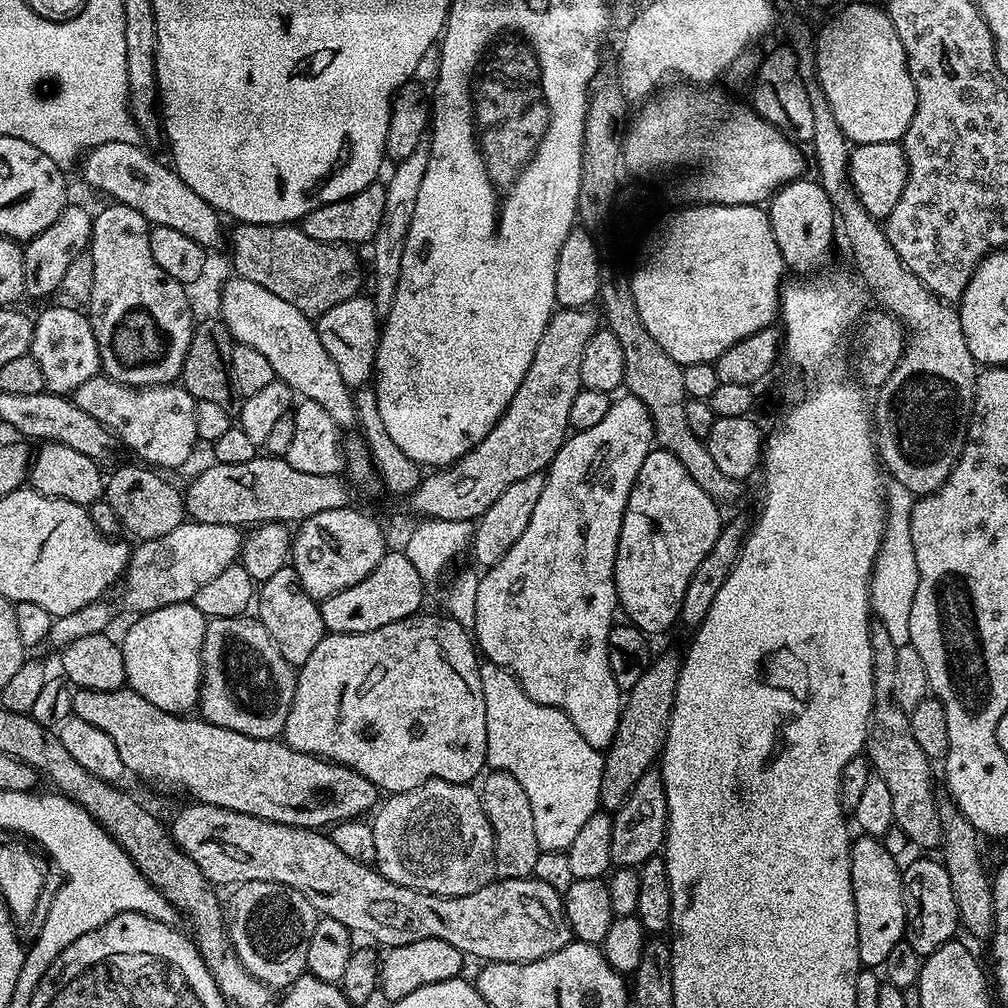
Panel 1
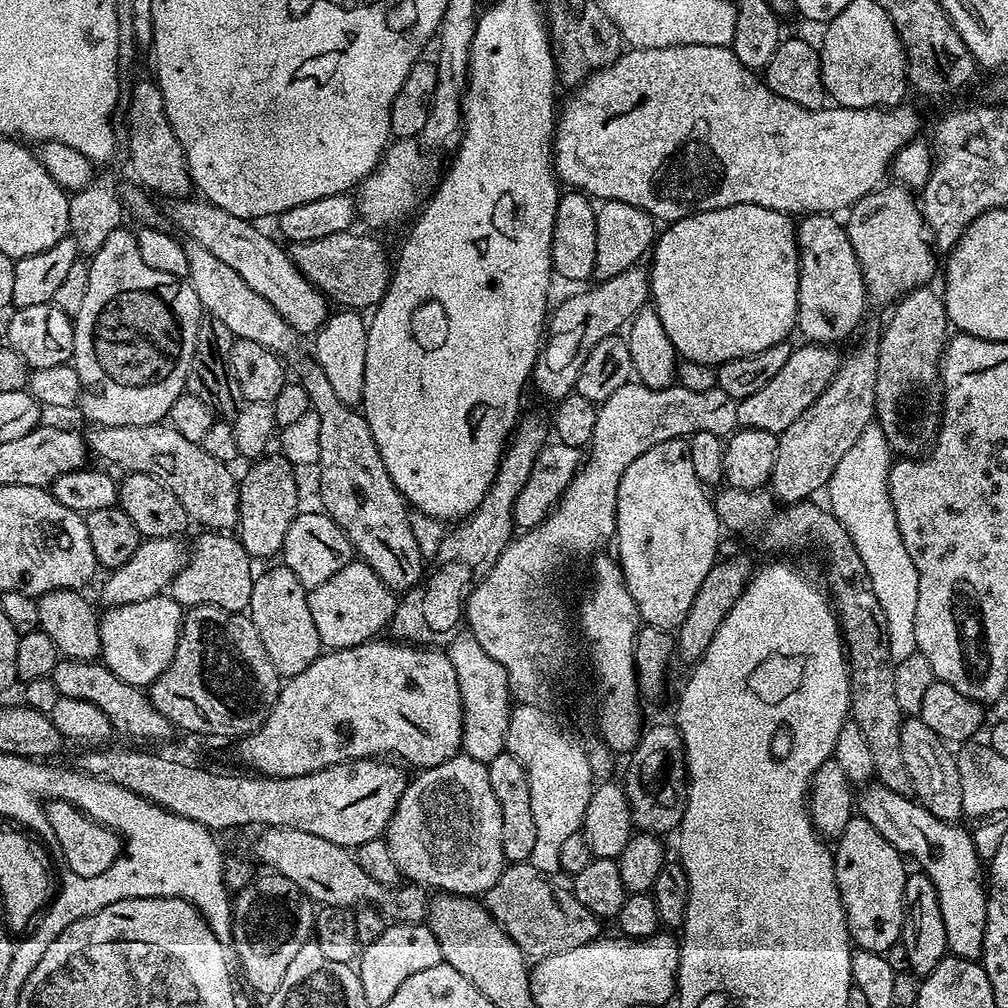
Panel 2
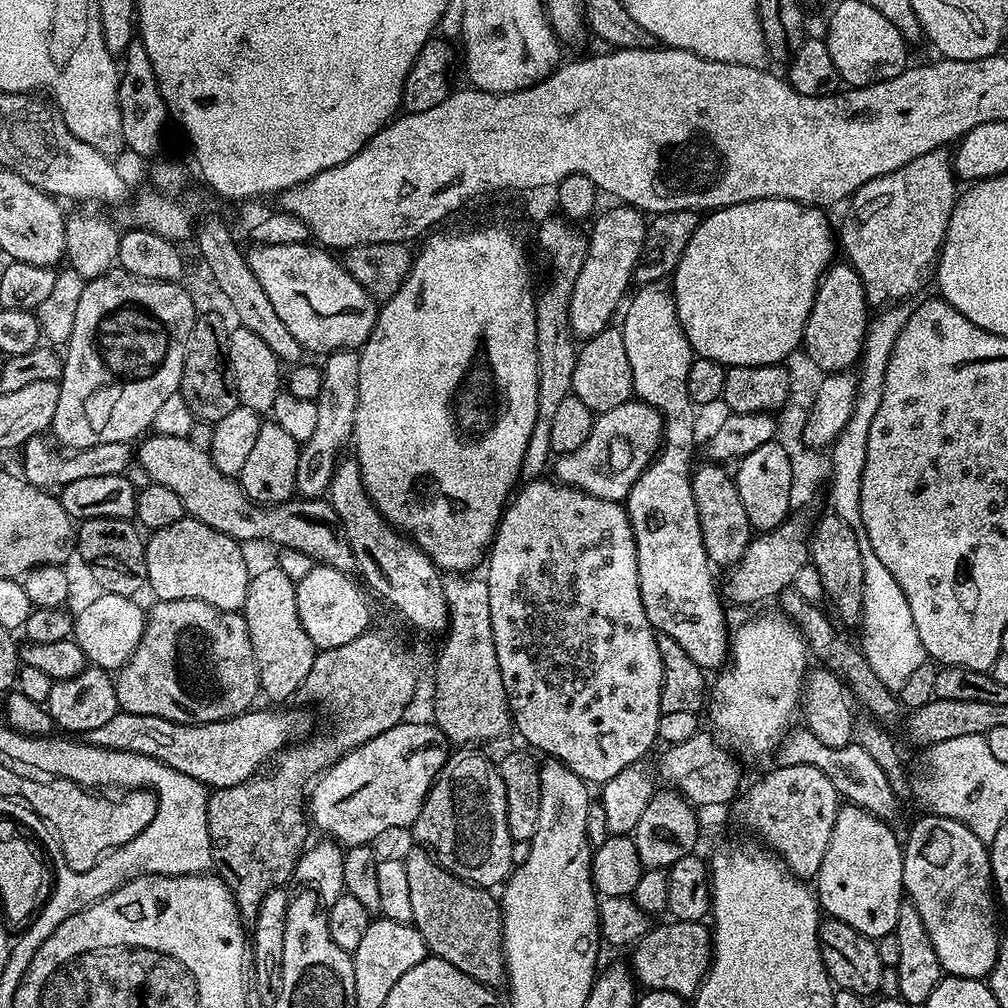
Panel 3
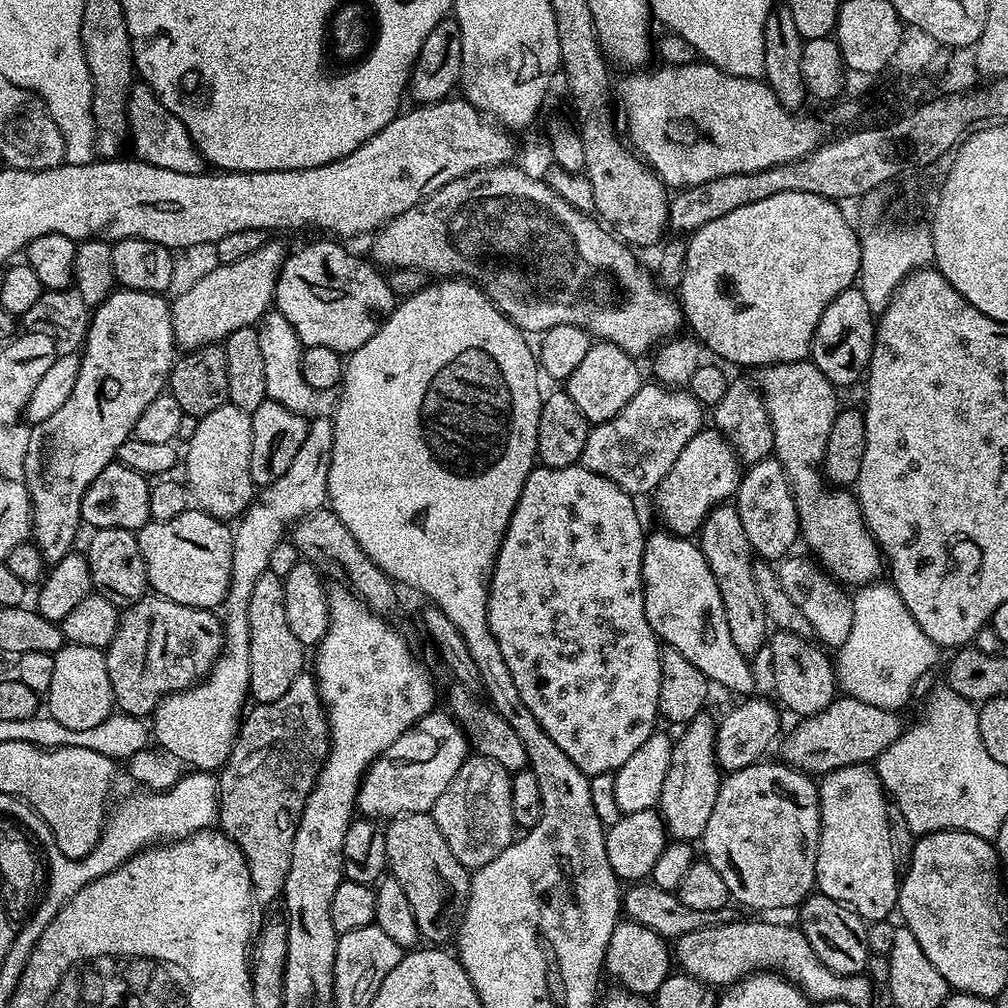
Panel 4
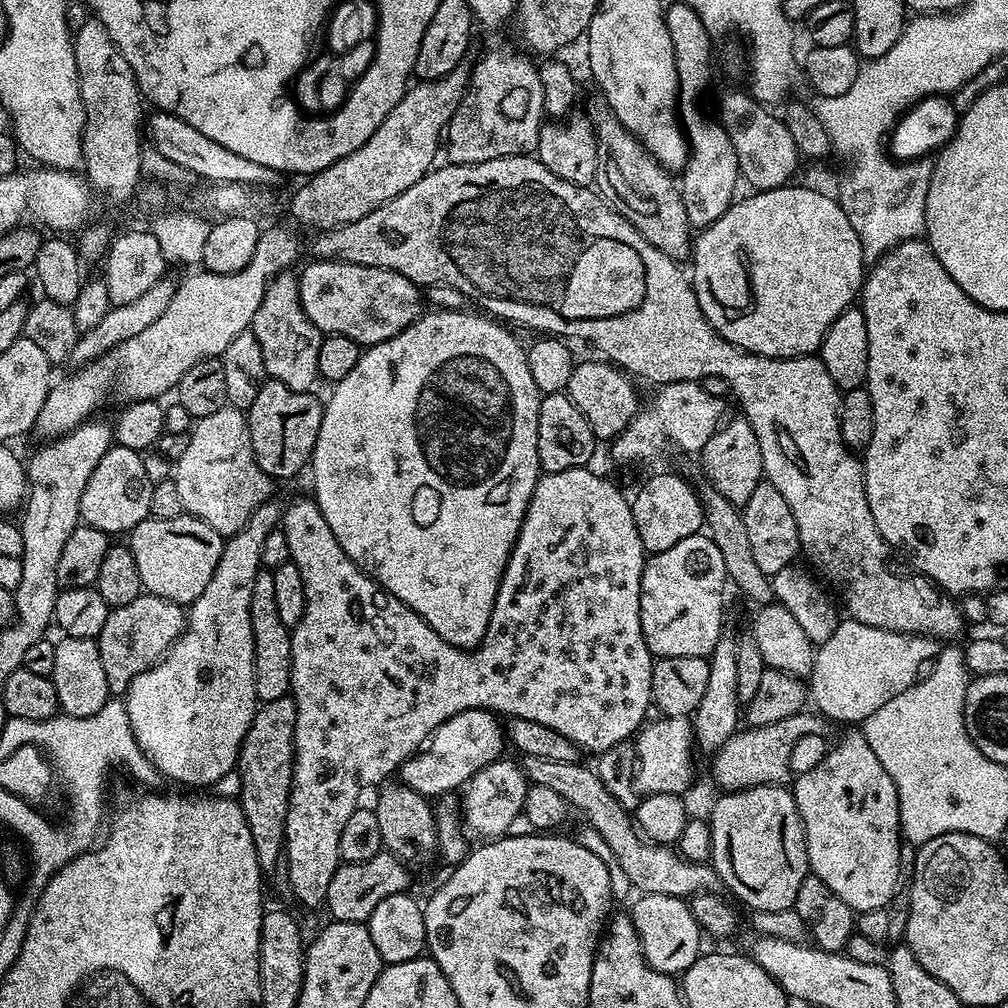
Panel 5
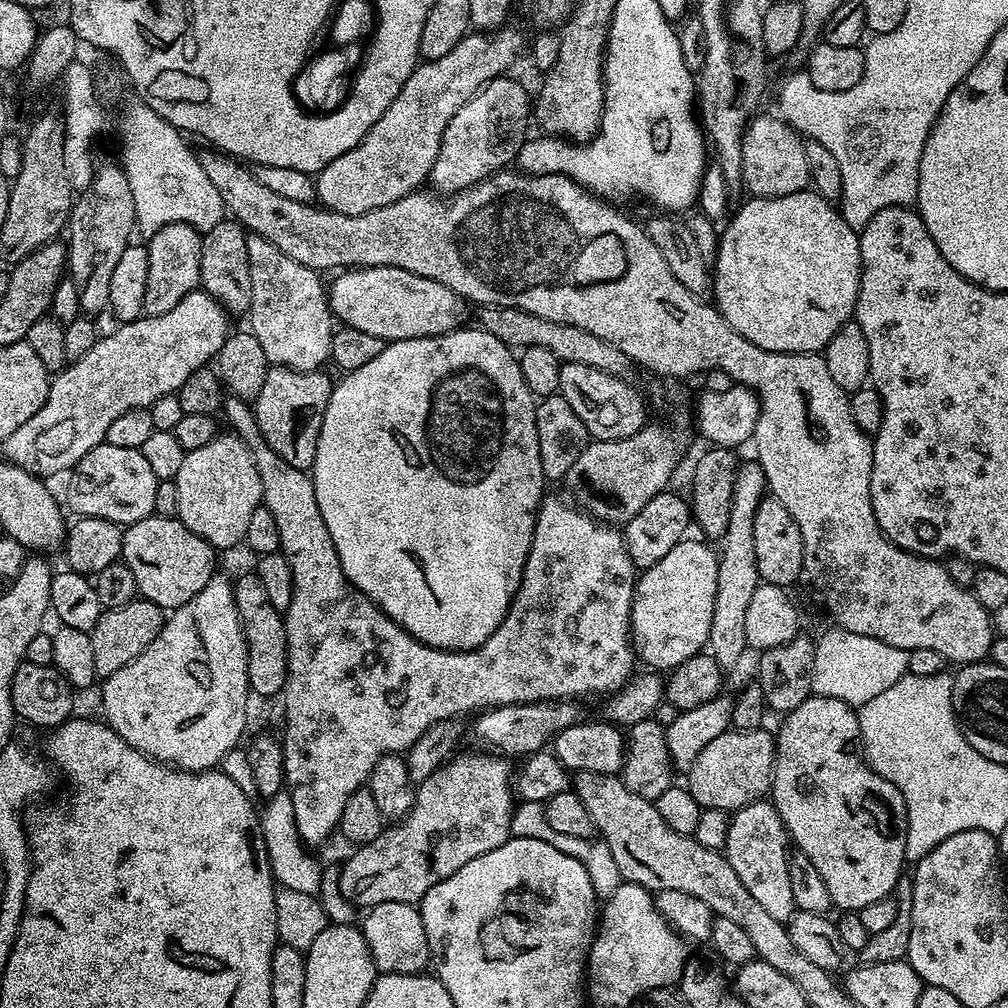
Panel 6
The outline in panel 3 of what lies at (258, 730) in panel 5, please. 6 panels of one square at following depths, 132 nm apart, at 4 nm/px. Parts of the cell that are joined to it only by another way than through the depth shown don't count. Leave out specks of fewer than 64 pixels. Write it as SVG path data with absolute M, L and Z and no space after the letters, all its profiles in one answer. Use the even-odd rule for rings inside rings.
M375 630L364 632L358 638L354 638L354 642L346 642L346 646L334 646L333 648L317 651L316 657L314 658L314 666L310 666L310 674L306 674L306 682L304 683L302 692L303 695L308 695L310 699L317 700L322 707L329 708L329 710L332 711L332 724L334 726L332 732L324 732L321 736L314 737L313 740L302 741L303 739L301 739L299 742L293 742L281 748L280 751L277 752L264 767L257 770L245 784L230 786L229 788L217 788L209 795L208 829L210 830L210 842L212 843L212 863L220 879L223 880L230 891L232 891L236 908L239 910L241 921L243 921L245 925L251 926L255 924L258 910L262 904L262 898L264 898L270 890L287 885L289 881L291 881L292 871L296 869L296 864L300 860L300 854L309 843L308 828L310 829L310 824L306 819L306 789L315 781L316 777L323 776L324 771L334 762L338 762L343 758L350 749L356 748L359 744L365 744L370 738L374 738L378 734L390 730L395 724L401 723L401 721L405 719L404 711L407 710L408 703L411 702L412 695L416 692L416 683L419 682L420 675L426 670L428 672L429 668L430 658L428 662L428 648L426 645L414 644L408 646L400 642L396 637L391 636L388 632L375 632Z

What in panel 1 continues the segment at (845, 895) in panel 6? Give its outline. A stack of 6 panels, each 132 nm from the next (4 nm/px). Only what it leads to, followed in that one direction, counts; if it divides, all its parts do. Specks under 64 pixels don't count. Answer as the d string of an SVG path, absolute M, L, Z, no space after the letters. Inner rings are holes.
M857 835L852 842L852 889L858 914L858 954L861 965L868 970L879 969L886 962L890 950L906 936L904 923L904 881L901 865L896 865L893 853L875 836Z

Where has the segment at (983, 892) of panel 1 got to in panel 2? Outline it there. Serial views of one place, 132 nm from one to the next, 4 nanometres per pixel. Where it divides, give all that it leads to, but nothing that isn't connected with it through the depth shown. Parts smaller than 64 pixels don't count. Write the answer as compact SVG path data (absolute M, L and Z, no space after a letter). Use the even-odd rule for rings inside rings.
M908 718L900 725L900 745L902 746L902 762L906 766L906 774L910 774L912 783L911 795L923 808L930 810L934 818L956 822L964 816L962 806L962 778L958 756L926 722L918 718Z

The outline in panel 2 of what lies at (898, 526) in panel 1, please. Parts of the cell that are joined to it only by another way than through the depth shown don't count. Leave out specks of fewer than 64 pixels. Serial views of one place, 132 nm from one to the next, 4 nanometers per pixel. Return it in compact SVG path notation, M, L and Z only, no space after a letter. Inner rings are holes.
M875 422L868 424L858 442L846 450L842 462L834 466L834 474L830 474L826 485L826 504L850 534L858 554L862 554L862 562L866 562L874 598L878 598L878 606L886 614L884 630L888 633L888 649L893 661L898 661L910 658L917 651L914 614L918 610L918 570L914 558L906 554L906 542L902 542L890 502L888 475L893 463L894 453L886 442L886 434L882 434L882 426Z

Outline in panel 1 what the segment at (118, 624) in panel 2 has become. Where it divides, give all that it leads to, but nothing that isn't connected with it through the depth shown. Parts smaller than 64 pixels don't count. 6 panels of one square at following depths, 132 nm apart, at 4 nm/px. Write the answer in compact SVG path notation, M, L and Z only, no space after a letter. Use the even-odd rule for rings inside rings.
M195 603L171 604L155 608L135 617L124 640L119 641L126 666L126 684L133 692L142 694L146 702L154 702L158 710L188 714L197 707L204 664L200 655L208 620Z

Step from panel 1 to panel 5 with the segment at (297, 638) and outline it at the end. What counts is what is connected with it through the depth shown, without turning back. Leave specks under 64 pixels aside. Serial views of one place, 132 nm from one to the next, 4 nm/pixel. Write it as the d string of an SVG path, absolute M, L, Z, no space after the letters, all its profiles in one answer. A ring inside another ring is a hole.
M262 570L254 578L254 590L250 594L250 622L254 634L254 690L260 702L274 702L289 695L292 686L292 633L278 615L278 605L274 602L274 578L271 571Z

